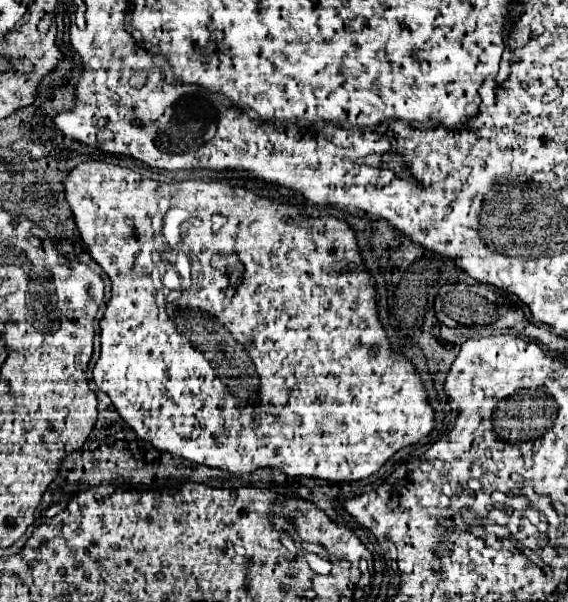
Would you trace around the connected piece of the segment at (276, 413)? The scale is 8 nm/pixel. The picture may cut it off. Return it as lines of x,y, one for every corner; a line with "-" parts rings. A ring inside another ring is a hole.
88,161
86,165
78,165
70,171
70,175
64,179
64,193
66,201
72,207
78,231
88,245
88,251
92,259
104,269
104,273
110,277
112,283
112,297
108,301
108,307
104,311
104,317
100,319
100,339
102,339
102,353
94,367
94,383
100,391
108,393
112,399
116,411
120,417
136,431
140,439
150,441
156,449
168,451
172,455
188,459
192,463
218,467
230,473
252,473
258,467
276,467
284,471
290,477
316,477
316,479
328,479
328,481
358,481
366,479
372,473
376,473
396,451
400,451
406,445
418,443
422,437
426,437
434,427
434,409
428,405
426,391
422,385
420,375
416,369
404,359
396,357
390,351
388,337
378,321
378,309
374,301
374,279
368,277
360,251
356,245
354,231
336,217
304,217
296,205
288,203
272,203
270,199
262,199
254,195
252,191
232,187
227,181
216,180
186,180
175,183
144,179
140,173
132,169
124,169
116,164
104,161
-
168,213
164,233
166,237
174,237
174,223
178,223
178,215
182,215
182,225
190,225
190,237
188,245
184,245
184,253
191,265
192,285
182,293
178,303
166,303
162,299
162,267
166,251
158,251
158,263
152,261
154,253
154,219
158,217
164,221
164,215
-
220,214
227,218
222,229
212,230
212,217
-
214,253
230,253
238,257
238,261
244,265
244,277
242,285
234,287
234,293
228,293
232,275
226,269
214,269
210,265
210,257
-
154,287
158,289
158,303
154,303

